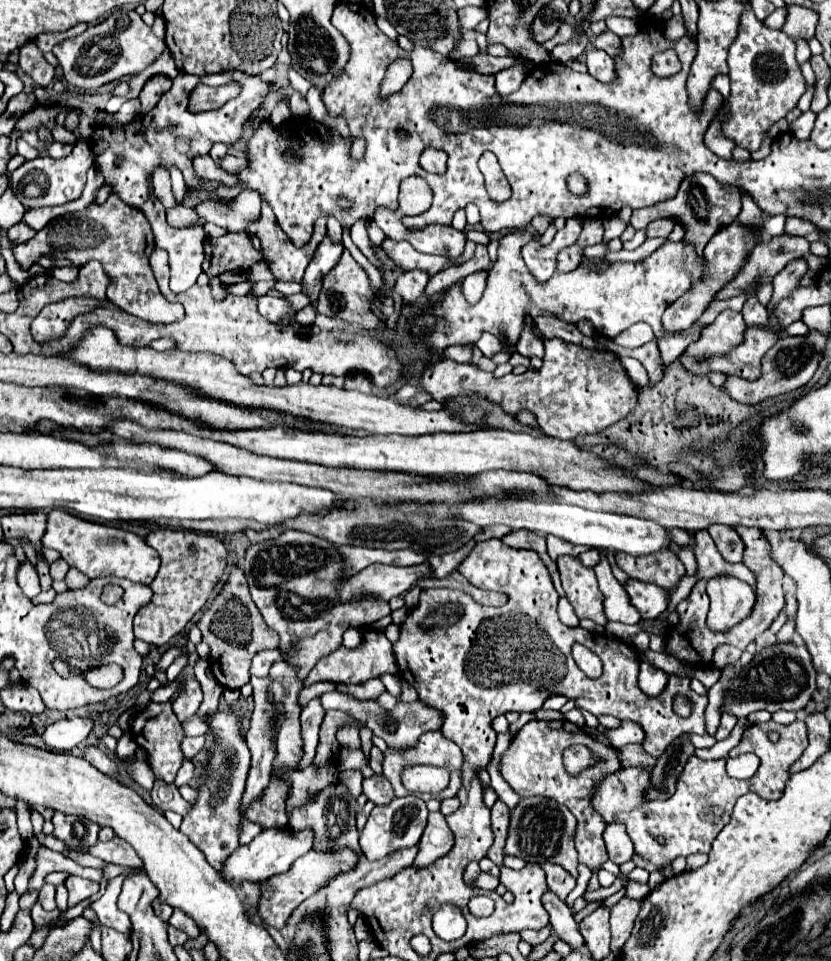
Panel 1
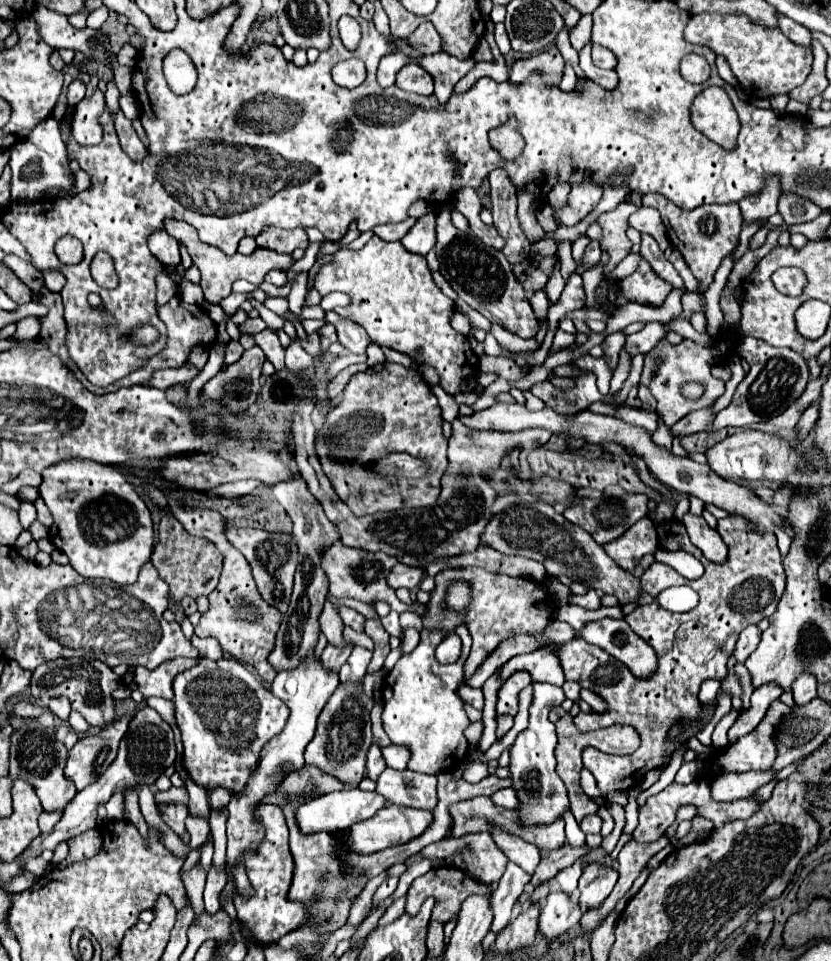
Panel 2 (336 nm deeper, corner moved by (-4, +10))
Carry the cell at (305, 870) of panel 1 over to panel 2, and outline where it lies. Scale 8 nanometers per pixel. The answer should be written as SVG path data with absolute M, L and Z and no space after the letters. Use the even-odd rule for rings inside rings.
M384 806L382 810L378 810L378 814L366 822L358 822L352 828L344 830L342 836L346 842L352 844L352 850L356 854L372 854L372 852L380 852L386 850L390 846L398 846L398 844L406 844L412 838L418 838L418 834L422 834L426 830L426 826L430 826L432 820L432 812L430 810L410 810L410 808L402 808L402 806Z

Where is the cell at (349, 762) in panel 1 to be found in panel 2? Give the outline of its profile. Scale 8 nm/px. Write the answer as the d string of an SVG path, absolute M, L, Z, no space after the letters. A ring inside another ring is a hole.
M332 602L324 604L324 610L320 614L320 630L326 634L328 642L332 642L336 647L346 646L342 638L342 618L338 614L338 610L334 608Z

